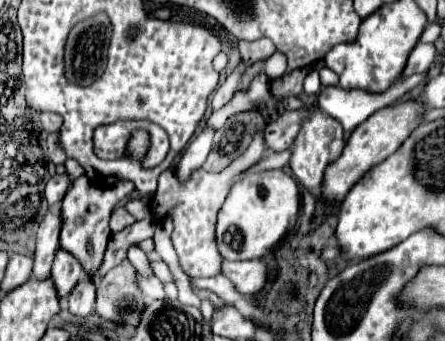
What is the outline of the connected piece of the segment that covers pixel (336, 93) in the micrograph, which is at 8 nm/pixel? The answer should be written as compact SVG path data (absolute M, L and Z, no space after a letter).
M412 75L398 79L398 85L392 85L386 93L364 93L364 91L346 91L342 87L324 87L318 95L320 109L340 121L344 131L354 131L368 115L374 111L392 105L406 91L414 89L424 75Z

